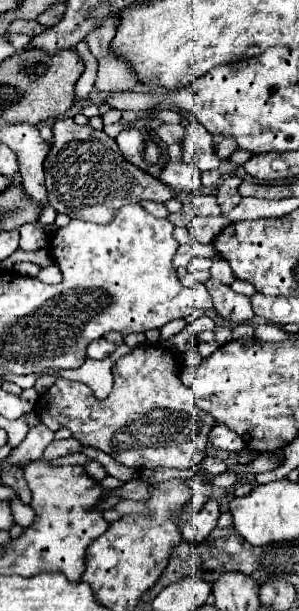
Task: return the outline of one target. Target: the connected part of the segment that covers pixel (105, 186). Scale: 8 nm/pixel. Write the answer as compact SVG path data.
M72 118L56 120L52 126L54 142L44 160L46 188L50 206L56 212L80 218L86 222L108 224L116 212L130 202L168 202L174 198L172 190L158 178L134 168L104 130L90 130L90 126L78 126Z

